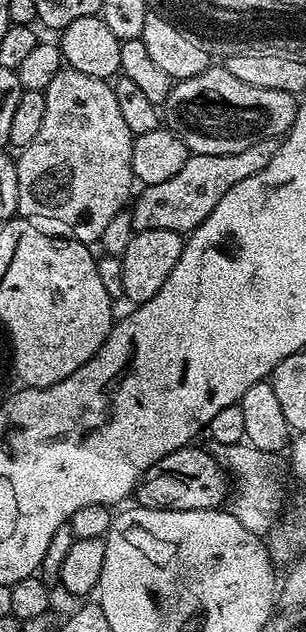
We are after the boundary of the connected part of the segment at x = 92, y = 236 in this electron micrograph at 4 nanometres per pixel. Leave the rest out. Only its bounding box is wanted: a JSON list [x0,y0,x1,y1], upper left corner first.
[16,66,134,246]

